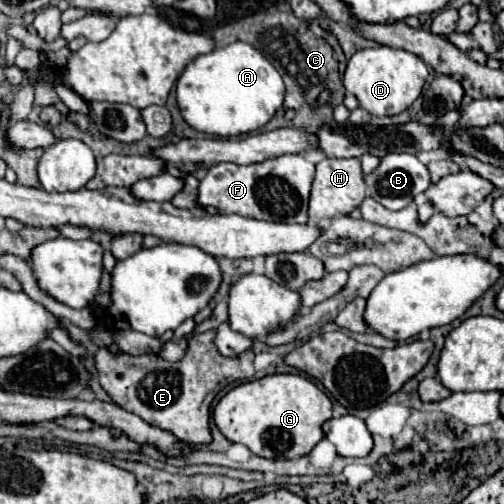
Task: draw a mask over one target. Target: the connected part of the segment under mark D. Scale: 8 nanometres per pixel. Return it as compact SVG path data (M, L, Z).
M378 46L360 50L348 60L344 88L358 98L360 108L368 110L372 116L384 118L404 112L422 94L428 74L428 66L416 54L390 46Z

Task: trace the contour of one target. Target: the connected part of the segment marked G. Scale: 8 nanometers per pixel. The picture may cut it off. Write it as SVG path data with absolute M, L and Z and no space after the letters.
M272 374L232 388L212 414L218 430L262 458L306 456L322 438L322 424L332 418L330 398L300 374Z

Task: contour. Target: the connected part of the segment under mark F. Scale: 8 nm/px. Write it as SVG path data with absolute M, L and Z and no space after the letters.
M284 154L258 164L216 164L200 182L200 206L216 206L220 214L240 214L256 220L288 224L308 222L308 196L314 180L314 164L300 154Z

